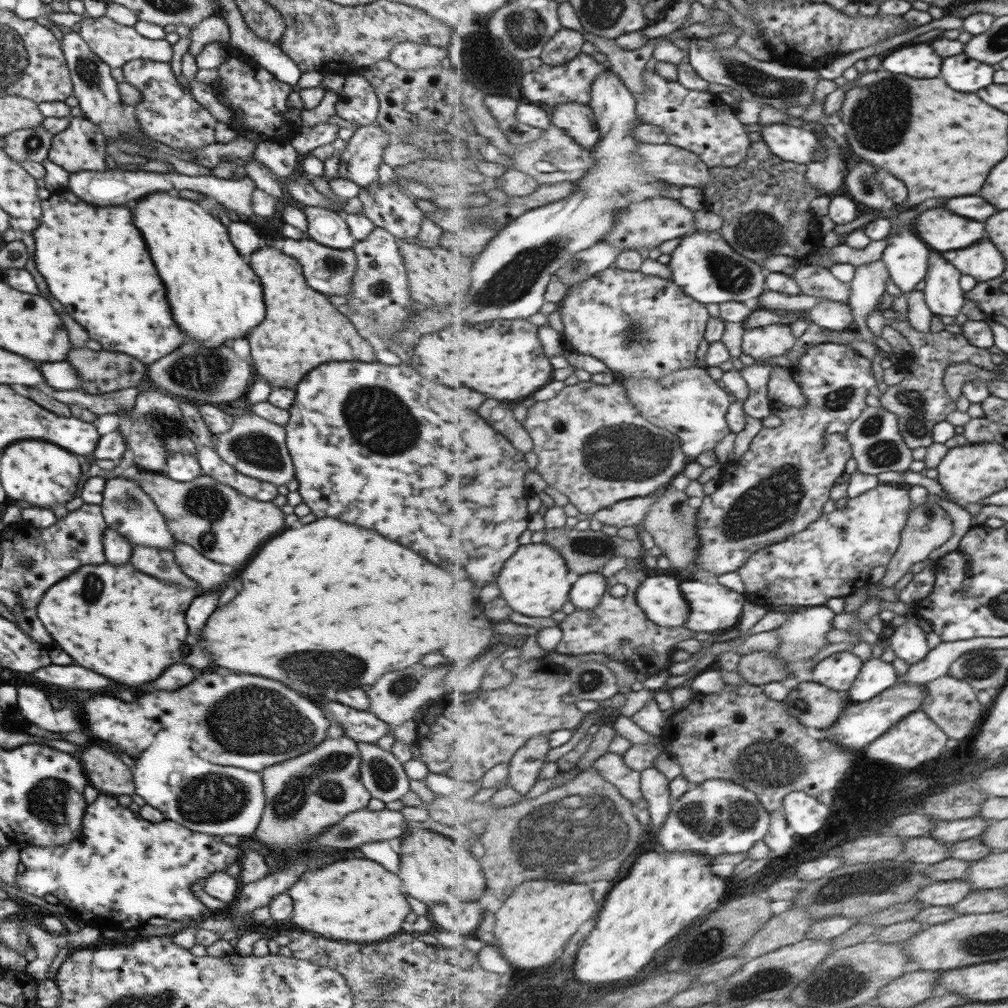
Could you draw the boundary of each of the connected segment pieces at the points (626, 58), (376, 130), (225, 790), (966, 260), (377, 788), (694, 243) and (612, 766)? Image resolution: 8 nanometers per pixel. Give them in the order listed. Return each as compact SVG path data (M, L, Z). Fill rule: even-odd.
M589 32L584 34L585 40L591 42L609 60L609 68L617 73L626 87L633 93L644 93L643 71L647 62L653 58L655 46L661 39L655 38L647 46L639 50L625 50L621 48L616 39L594 35Z
M369 124L354 129L353 135L346 142L345 149L339 152L339 161L343 160L347 166L347 180L354 182L360 188L366 187L373 181L378 180L378 166L382 162L384 148L389 145L388 133L377 124Z
M181 742L157 744L157 752L145 750L135 758L133 786L135 794L156 808L164 819L175 822L192 832L205 835L245 837L255 833L265 806L265 795L259 771L215 766L191 756L191 750ZM223 796L223 810L221 810Z
M981 240L969 248L942 255L963 275L969 275L981 283L1003 277L1007 270L1004 254L989 240Z
M358 742L357 749L360 761L358 777L370 798L393 802L410 790L409 778L390 752L381 750L375 743Z
M695 232L689 237L685 236L671 254L668 265L673 272L672 280L685 293L703 304L747 302L751 298L759 299L765 293L767 273L764 268L757 261L737 253L721 232Z
M605 754L593 762L592 767L599 770L608 781L616 784L620 793L632 800L633 804L645 799L641 790L641 771L635 771L627 766L624 755Z

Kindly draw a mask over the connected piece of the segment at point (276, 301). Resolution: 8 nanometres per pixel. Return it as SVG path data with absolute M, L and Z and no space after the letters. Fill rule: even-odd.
M263 245L250 254L248 266L262 284L265 318L253 332L247 332L247 342L257 374L273 384L272 387L293 389L303 374L323 362L374 361L376 346L359 336L349 318L337 312L326 295L305 284L301 267L294 258Z

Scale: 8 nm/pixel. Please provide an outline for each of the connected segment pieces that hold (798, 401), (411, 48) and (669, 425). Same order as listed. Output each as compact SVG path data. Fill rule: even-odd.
M775 365L767 382L770 401L779 401L785 406L804 406L806 394L801 385L793 378L791 368Z
M408 40L395 44L387 55L387 59L405 70L421 70L426 66L447 63L445 47L415 44Z
M691 367L671 372L662 379L631 379L622 382L629 400L649 422L656 424L678 436L682 442L684 453L693 459L707 450L713 450L729 432L728 410L731 404L731 393L721 388L707 373L706 367Z

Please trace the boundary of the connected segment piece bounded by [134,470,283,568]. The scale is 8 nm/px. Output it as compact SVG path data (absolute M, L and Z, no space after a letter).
M137 470L134 476L135 483L155 503L175 541L189 544L191 548L201 552L201 556L217 564L239 568L247 562L249 556L255 554L259 544L273 538L283 528L283 512L271 502L250 499L233 487L215 482L207 475L200 474L196 477L189 482L176 482L166 478L163 472L146 470Z

